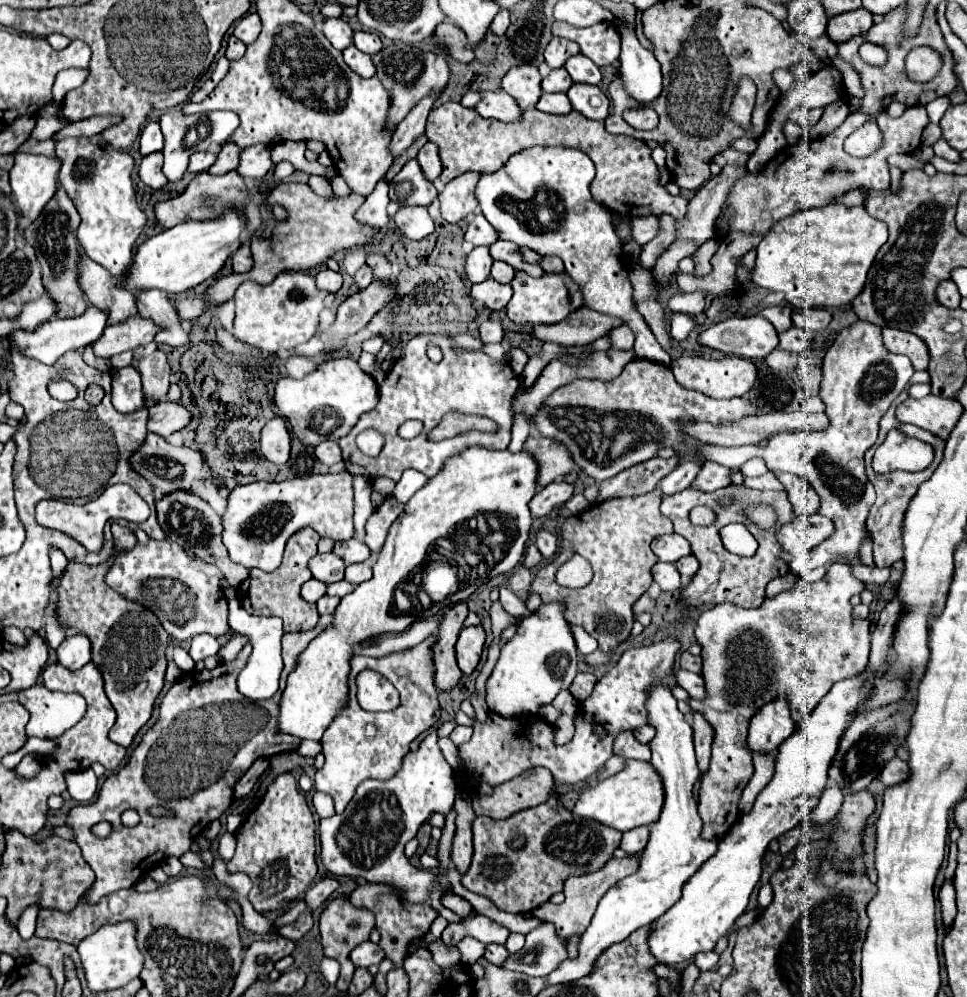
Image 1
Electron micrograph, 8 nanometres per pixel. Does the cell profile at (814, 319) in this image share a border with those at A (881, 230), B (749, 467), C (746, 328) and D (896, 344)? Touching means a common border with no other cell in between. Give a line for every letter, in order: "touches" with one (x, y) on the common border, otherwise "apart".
A: touches (818, 307)
B: apart
C: apart
D: apart

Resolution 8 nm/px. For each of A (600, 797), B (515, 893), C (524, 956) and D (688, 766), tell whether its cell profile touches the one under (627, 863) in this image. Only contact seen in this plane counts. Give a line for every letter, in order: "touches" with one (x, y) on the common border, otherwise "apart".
A: apart
B: touches (584, 874)
C: touches (554, 927)
D: touches (607, 891)

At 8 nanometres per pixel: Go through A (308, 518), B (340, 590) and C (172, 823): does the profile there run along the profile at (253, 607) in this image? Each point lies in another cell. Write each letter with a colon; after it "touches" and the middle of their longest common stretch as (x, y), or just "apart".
A: touches (284, 548)
B: apart
C: touches (302, 630)

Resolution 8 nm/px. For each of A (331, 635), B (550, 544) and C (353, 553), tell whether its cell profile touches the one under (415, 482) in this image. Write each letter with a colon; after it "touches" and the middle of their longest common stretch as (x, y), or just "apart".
A: touches (418, 490)
B: apart
C: apart

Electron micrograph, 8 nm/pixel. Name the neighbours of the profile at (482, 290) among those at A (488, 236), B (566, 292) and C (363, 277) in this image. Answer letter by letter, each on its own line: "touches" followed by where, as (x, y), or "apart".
A: apart
B: touches (511, 296)
C: apart

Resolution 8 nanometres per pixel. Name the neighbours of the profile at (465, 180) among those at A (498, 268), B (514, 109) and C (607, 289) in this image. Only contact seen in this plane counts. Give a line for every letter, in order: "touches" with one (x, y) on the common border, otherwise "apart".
A: apart
B: apart
C: touches (474, 191)

